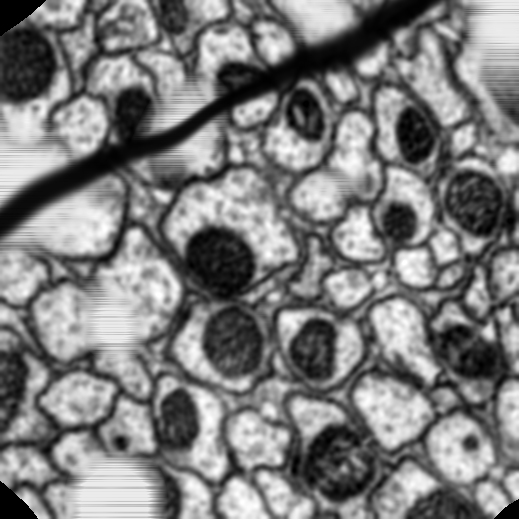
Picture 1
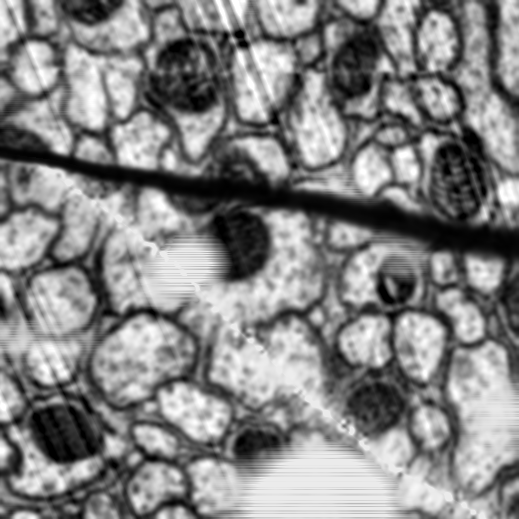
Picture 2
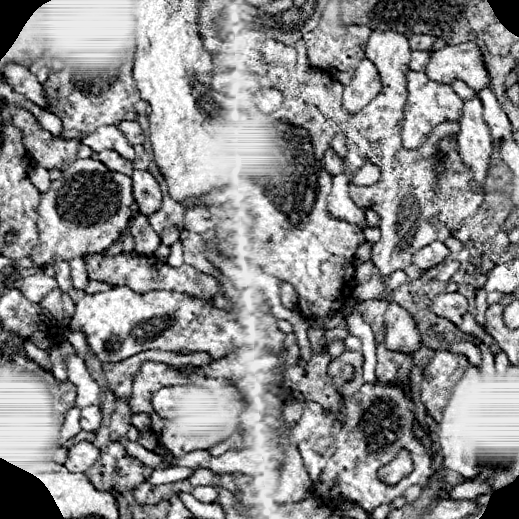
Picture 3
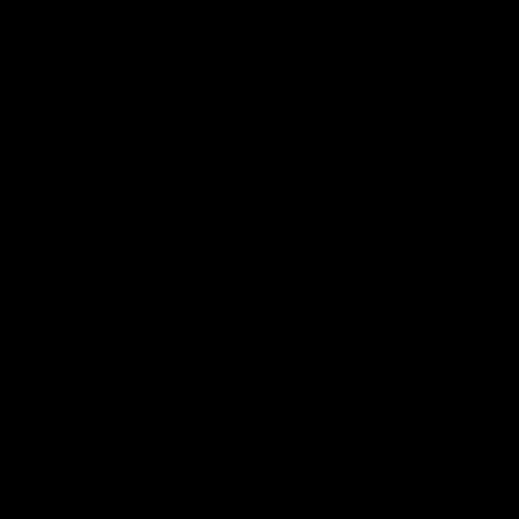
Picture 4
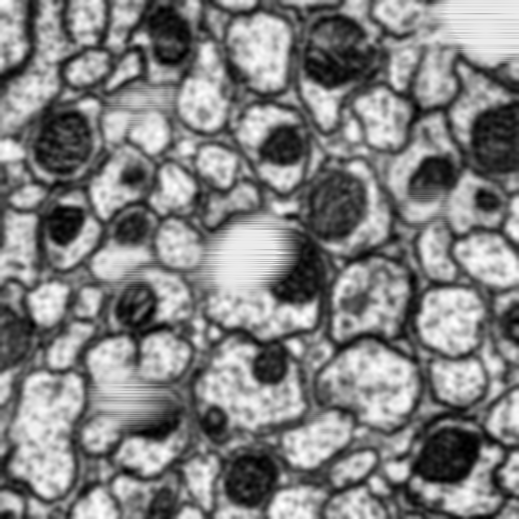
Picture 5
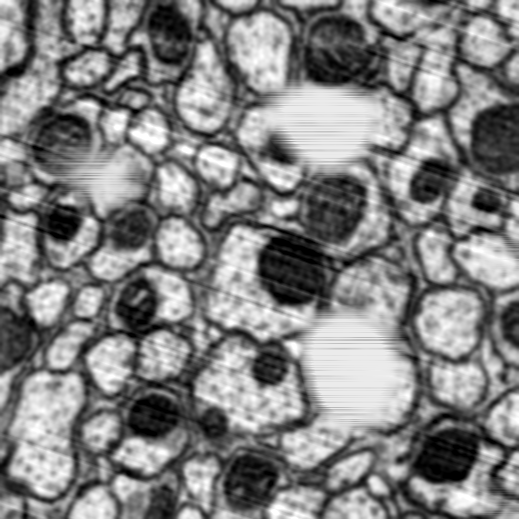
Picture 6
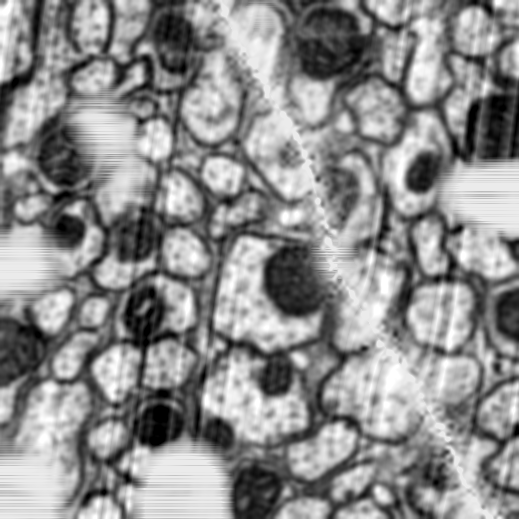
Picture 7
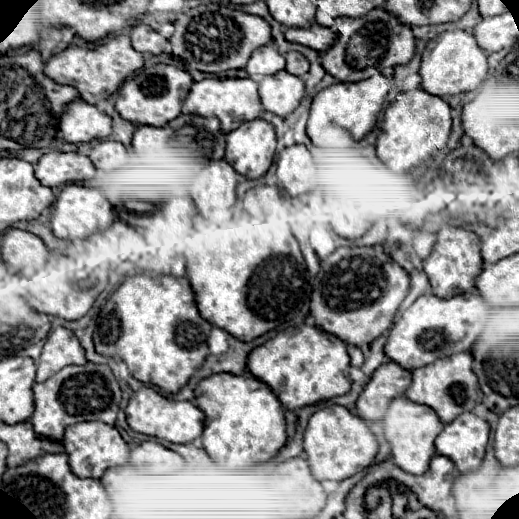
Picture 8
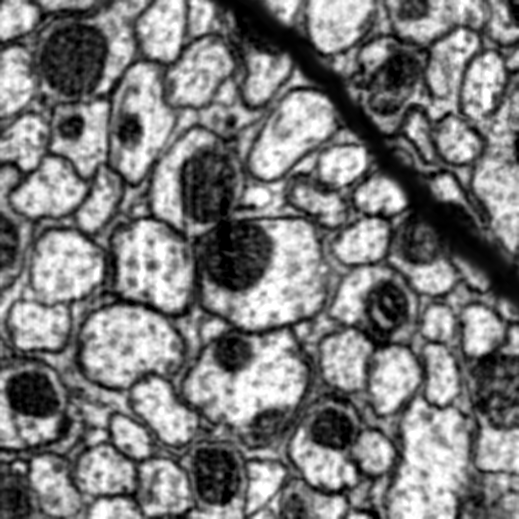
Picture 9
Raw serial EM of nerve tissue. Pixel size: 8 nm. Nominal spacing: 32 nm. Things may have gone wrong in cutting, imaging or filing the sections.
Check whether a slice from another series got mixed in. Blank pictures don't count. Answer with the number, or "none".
3

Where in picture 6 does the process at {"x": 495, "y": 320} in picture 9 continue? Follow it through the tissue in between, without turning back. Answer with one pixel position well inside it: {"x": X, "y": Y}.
{"x": 44, "y": 305}

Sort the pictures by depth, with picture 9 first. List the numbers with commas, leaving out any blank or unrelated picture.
9, 8, 7, 6, 5, 2, 1

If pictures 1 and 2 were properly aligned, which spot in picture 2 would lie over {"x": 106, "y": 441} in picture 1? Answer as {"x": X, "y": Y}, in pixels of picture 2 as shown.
{"x": 14, "y": 187}

